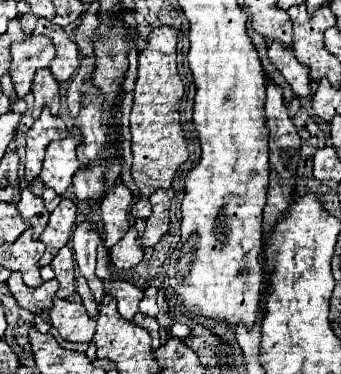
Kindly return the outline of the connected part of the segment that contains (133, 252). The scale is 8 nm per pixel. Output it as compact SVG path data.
M127 230L125 236L109 250L111 262L119 270L129 270L135 268L143 260L143 248L139 246L139 234L137 230Z

